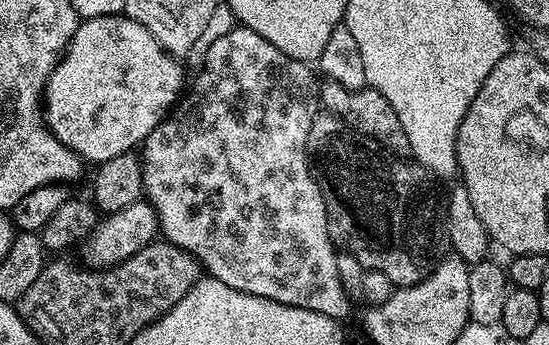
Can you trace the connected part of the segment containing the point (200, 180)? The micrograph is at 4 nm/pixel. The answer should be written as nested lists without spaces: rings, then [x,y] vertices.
[[[234,26],[231,32],[226,32],[223,36],[218,36],[206,48],[206,61],[202,64],[202,73],[194,80],[194,85],[189,85],[188,91],[174,105],[172,111],[167,115],[161,124],[156,126],[156,130],[152,130],[152,134],[148,134],[148,138],[142,141],[140,145],[140,155],[142,157],[142,186],[144,189],[145,199],[150,201],[150,205],[158,211],[158,226],[161,235],[167,241],[176,246],[180,246],[184,250],[188,250],[188,254],[192,254],[198,259],[198,263],[213,279],[224,282],[224,286],[232,286],[232,290],[240,290],[244,294],[252,294],[260,298],[268,298],[272,302],[280,302],[284,306],[292,306],[300,310],[316,310],[320,314],[324,314],[328,318],[339,322],[346,322],[350,316],[350,300],[351,293],[347,292],[346,287],[340,282],[340,276],[336,270],[336,245],[330,239],[330,231],[326,229],[328,226],[328,218],[326,217],[326,207],[324,206],[324,198],[320,194],[320,186],[314,180],[314,173],[310,171],[310,160],[306,157],[306,139],[308,138],[308,130],[312,126],[312,118],[319,111],[320,101],[318,99],[319,81],[314,81],[315,73],[310,73],[311,65],[309,63],[297,60],[296,58],[288,58],[288,54],[284,54],[280,50],[276,50],[276,46],[272,46],[272,42],[268,42],[264,38],[260,38],[260,34],[256,34],[256,30],[248,30],[241,26]]]

